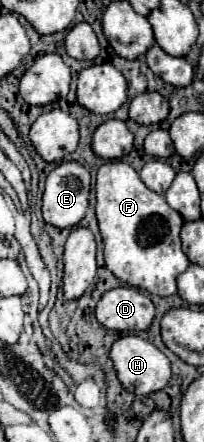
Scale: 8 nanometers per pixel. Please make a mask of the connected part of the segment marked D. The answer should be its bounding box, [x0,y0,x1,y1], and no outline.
[95,287,155,331]

